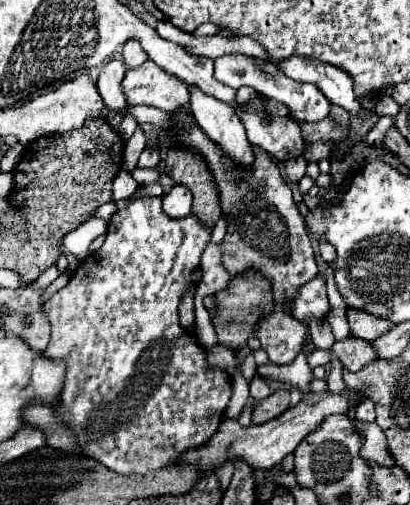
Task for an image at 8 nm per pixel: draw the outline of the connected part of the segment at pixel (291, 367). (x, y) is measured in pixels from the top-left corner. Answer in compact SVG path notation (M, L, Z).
M309 330L305 336L305 340L301 351L299 351L297 357L289 363L289 365L275 365L275 363L267 363L263 367L257 367L257 371L263 375L263 377L271 377L271 379L277 379L277 381L285 381L289 385L295 385L301 389L301 393L307 391L307 383L313 379L311 377L311 367L307 365L307 350L312 343Z

